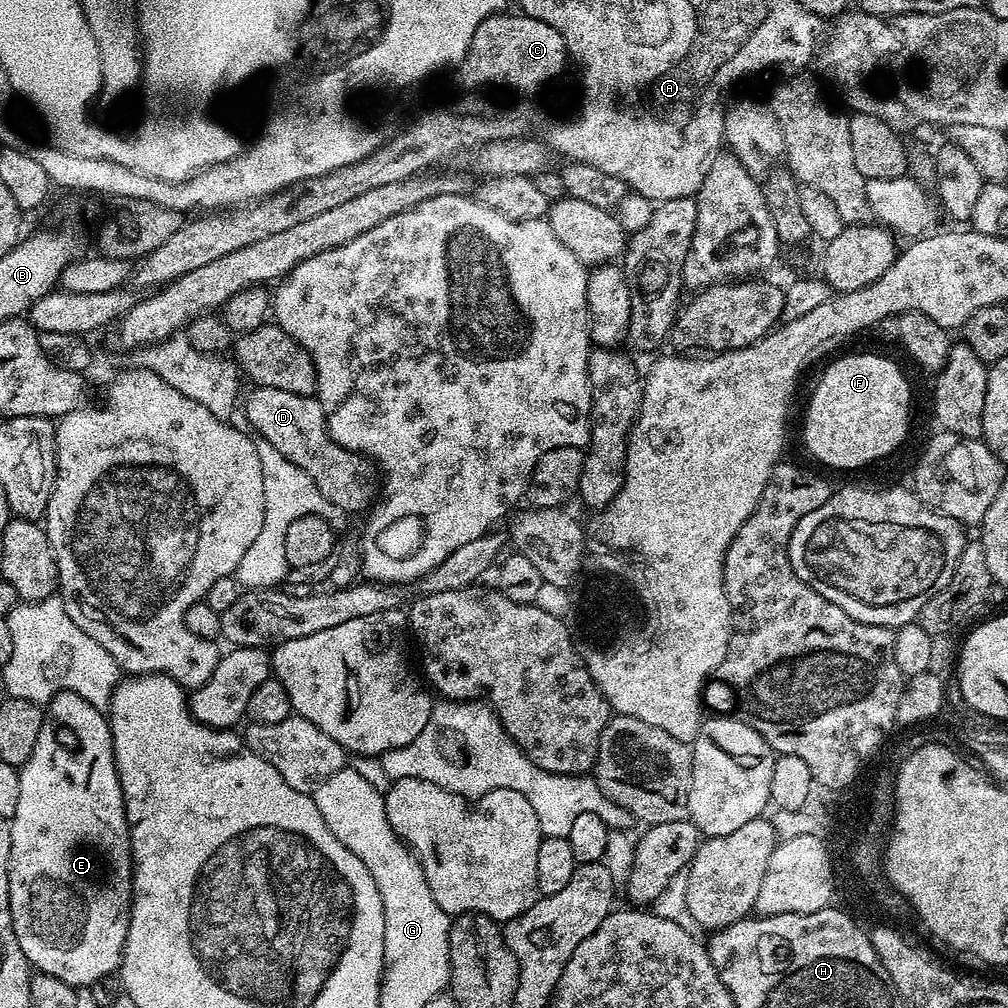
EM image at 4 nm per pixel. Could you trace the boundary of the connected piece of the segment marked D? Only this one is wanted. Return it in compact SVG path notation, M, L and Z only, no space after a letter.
M259 386L251 389L248 401L243 401L244 412L252 423L251 431L256 436L266 438L278 454L290 458L294 466L306 470L312 480L322 490L322 494L332 504L333 509L344 512L367 513L373 507L372 476L368 472L360 473L361 457L346 450L334 442L328 432L328 423L320 401L315 396L290 394L290 390L274 390Z

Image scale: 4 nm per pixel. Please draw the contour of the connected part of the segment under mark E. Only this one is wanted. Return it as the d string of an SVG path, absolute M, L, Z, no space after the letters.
M73 692L56 693L46 705L42 730L38 730L38 742L34 742L34 750L30 754L30 758L20 768L20 781L22 790L18 793L18 810L10 820L12 871L8 873L8 908L12 911L12 920L17 929L26 937L27 943L24 944L24 952L37 969L48 974L63 976L76 986L81 986L80 984L95 985L104 975L117 971L121 967L134 895L132 834L128 825L128 814L124 808L124 791L120 785L120 771L116 769L114 746L112 745L112 725L109 717L78 694Z

